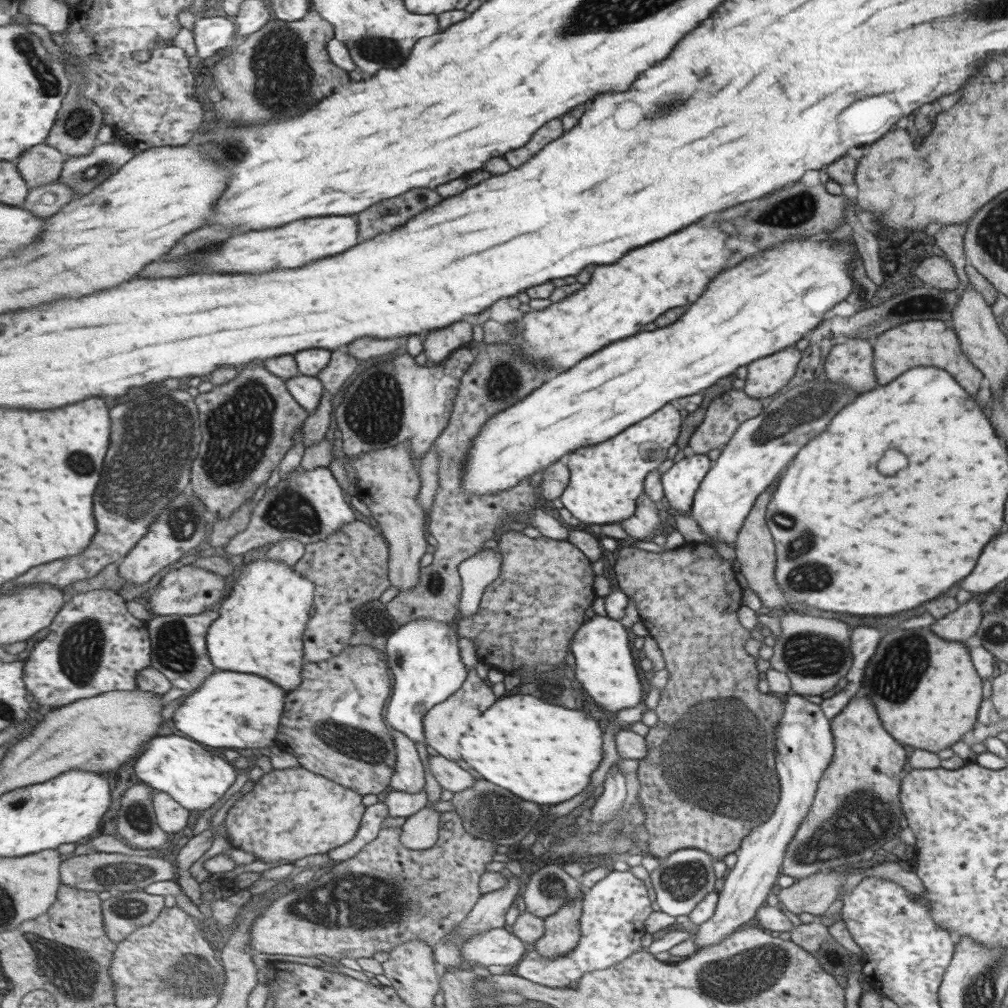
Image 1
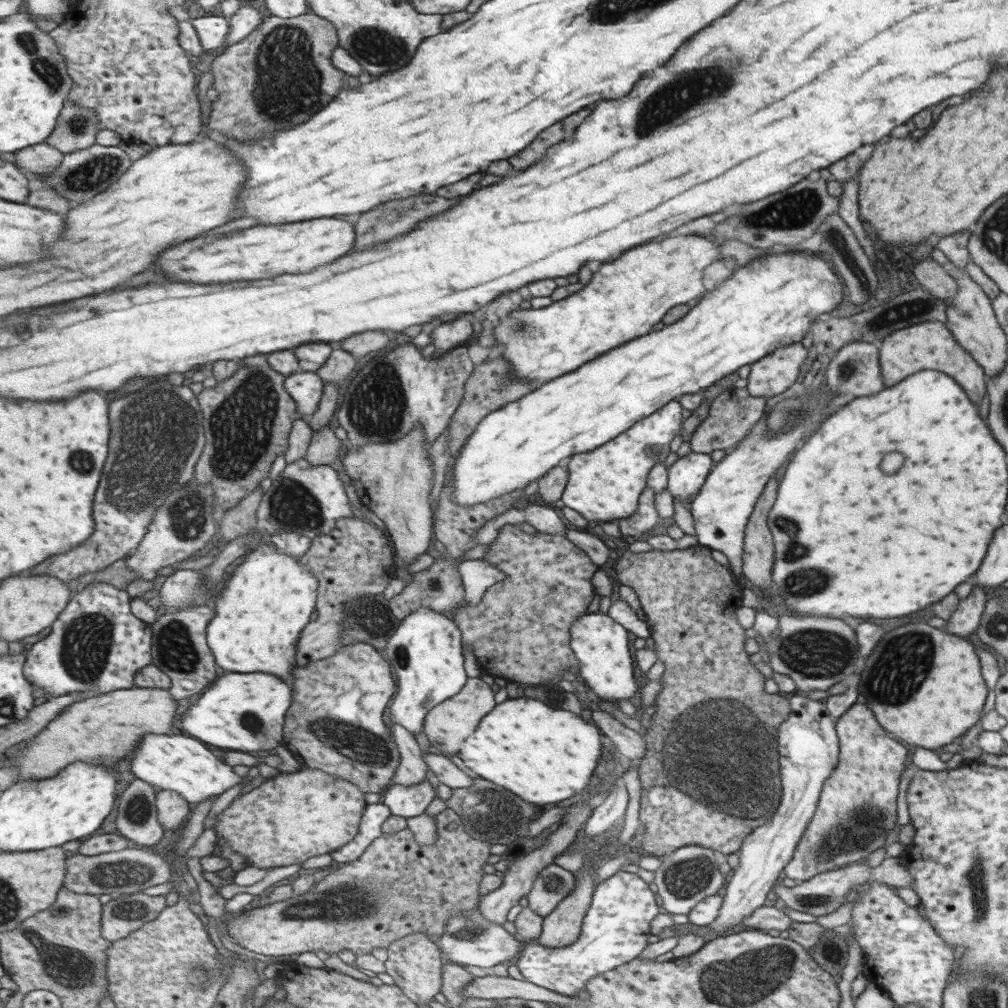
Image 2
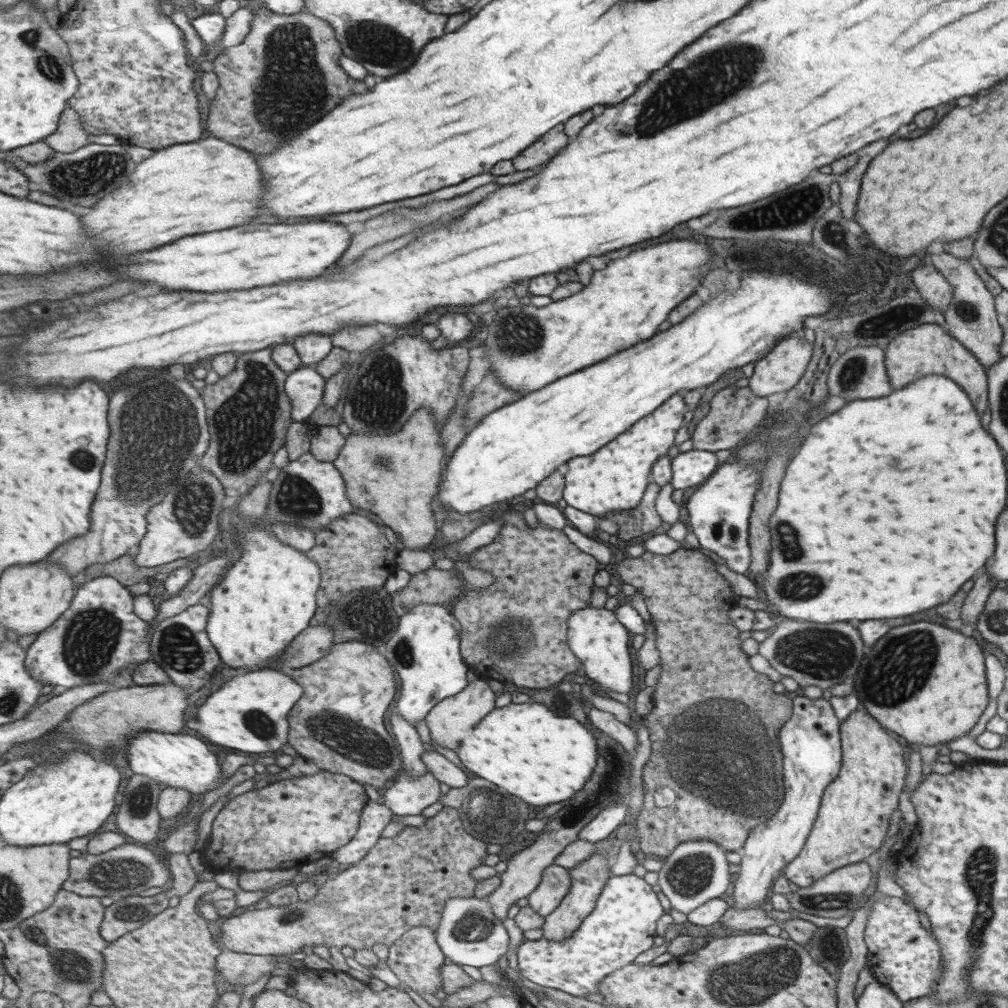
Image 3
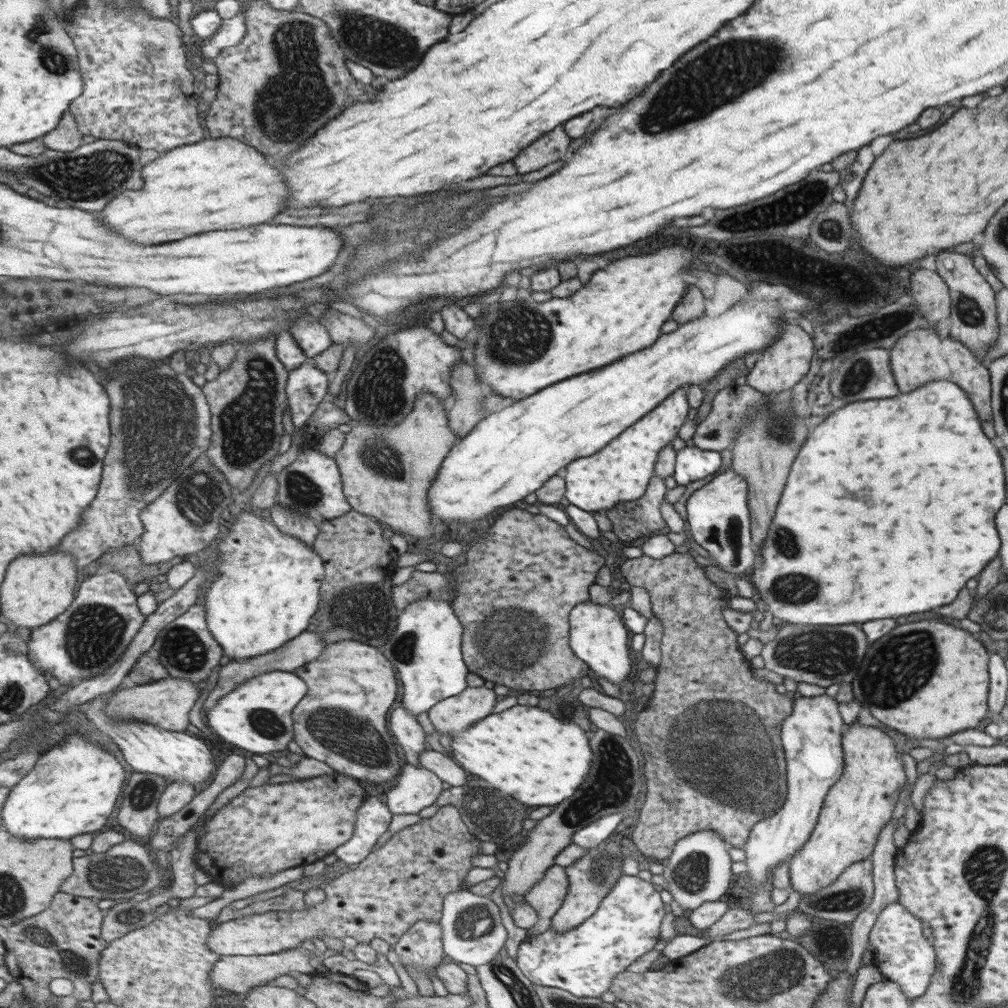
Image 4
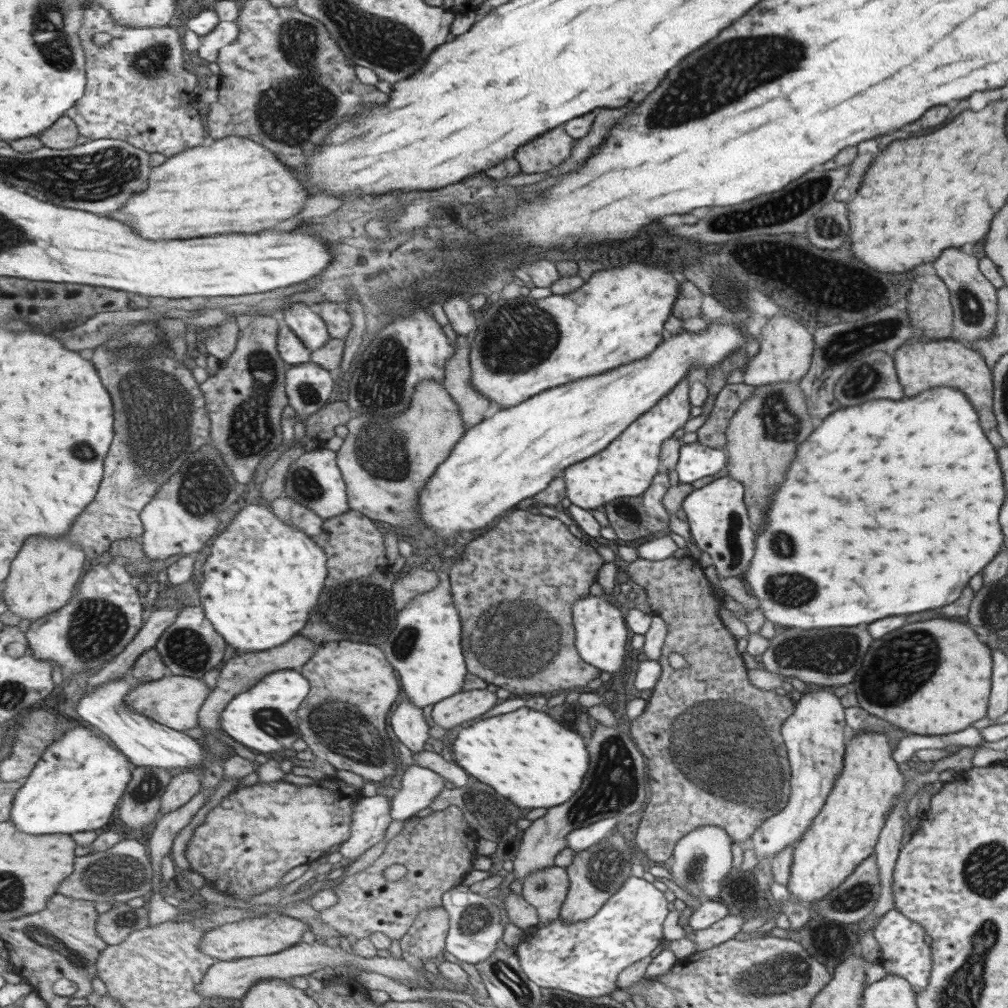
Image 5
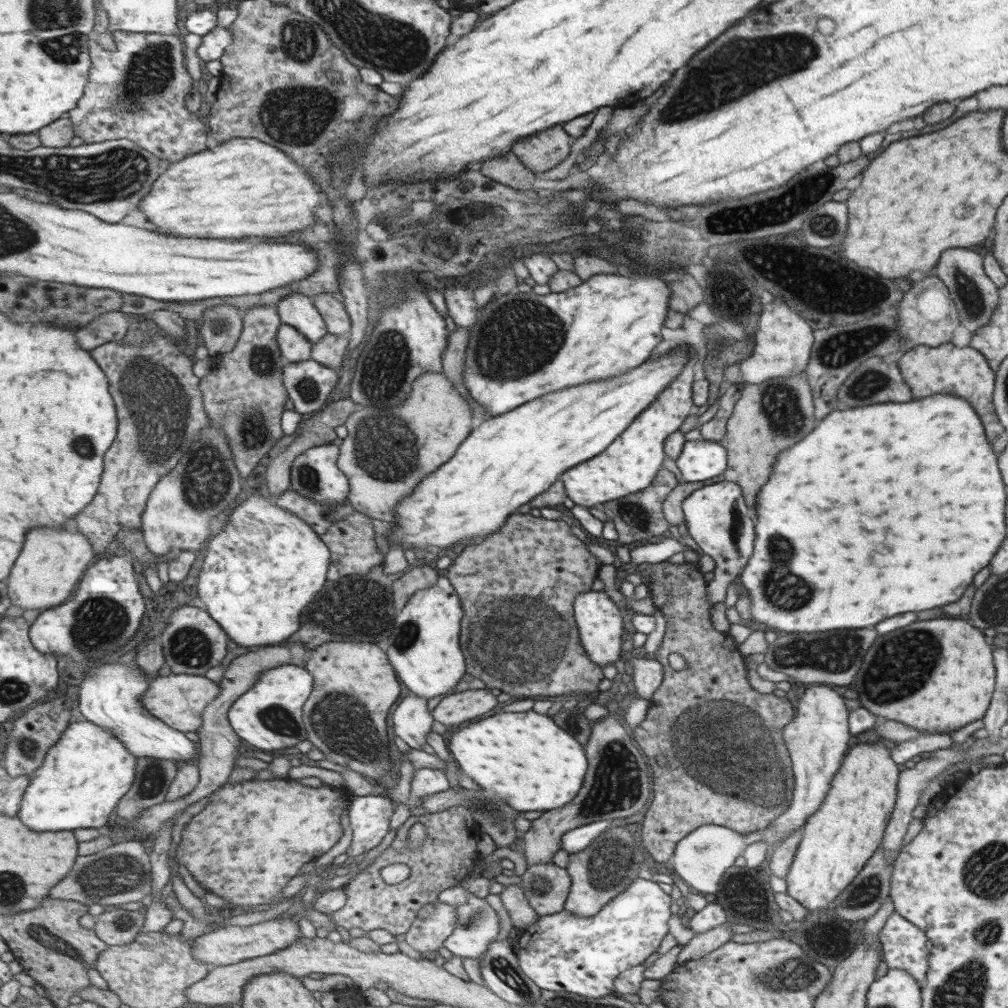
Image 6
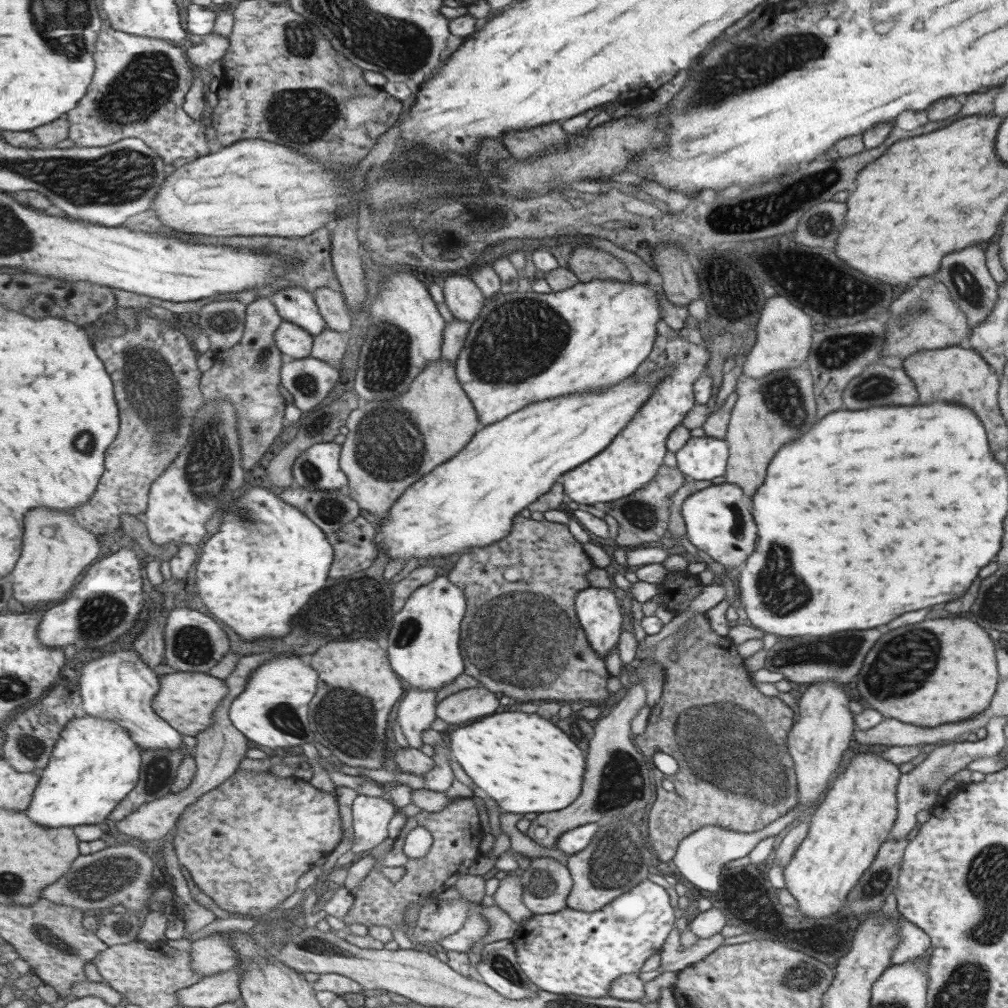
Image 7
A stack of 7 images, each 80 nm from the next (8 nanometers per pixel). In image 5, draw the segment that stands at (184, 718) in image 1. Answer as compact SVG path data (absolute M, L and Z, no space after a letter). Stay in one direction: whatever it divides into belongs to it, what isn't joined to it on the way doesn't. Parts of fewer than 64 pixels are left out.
M277 670L263 678L249 692L235 697L221 715L222 730L243 746L255 753L263 752L265 756L269 752L291 748L299 738L303 740L297 710L305 702L305 698L309 697L309 690L309 680L301 672Z

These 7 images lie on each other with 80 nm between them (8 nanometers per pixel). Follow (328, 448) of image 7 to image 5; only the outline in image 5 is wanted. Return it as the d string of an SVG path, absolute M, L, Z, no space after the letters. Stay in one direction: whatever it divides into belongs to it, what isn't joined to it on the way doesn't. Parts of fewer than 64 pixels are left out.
M321 447L302 454L288 470L285 496L301 501L324 519L345 514L349 510L349 499L347 483L338 465L338 452Z

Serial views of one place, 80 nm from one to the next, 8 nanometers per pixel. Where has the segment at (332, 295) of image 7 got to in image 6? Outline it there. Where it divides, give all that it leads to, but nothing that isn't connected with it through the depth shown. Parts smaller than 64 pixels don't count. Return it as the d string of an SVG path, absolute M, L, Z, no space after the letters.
M321 293L313 298L315 307L326 320L328 332L336 335L347 335L350 330L350 318L341 297Z

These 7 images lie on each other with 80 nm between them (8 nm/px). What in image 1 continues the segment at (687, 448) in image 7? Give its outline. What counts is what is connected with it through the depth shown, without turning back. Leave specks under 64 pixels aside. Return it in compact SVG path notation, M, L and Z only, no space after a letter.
M688 452L682 459L673 463L661 475L661 486L664 497L668 500L669 509L684 515L689 514L694 494L709 470L707 455L702 454Z

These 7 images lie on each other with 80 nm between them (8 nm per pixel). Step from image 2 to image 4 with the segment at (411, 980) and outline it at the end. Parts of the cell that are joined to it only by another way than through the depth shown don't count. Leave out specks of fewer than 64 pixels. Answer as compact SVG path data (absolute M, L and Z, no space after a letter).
M419 920L391 945L402 966L414 966L426 975L445 962L442 951L441 926L429 920Z

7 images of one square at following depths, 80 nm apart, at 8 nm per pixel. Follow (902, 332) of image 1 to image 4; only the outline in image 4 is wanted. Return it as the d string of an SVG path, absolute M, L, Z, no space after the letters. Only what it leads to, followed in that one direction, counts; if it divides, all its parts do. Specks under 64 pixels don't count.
M919 328L906 332L901 338L896 339L890 351L890 366L893 368L892 374L894 381L899 384L899 390L903 392L911 392L919 386L923 386L925 382L932 380L947 380L959 386L971 399L975 402L975 410L979 410L979 420L991 420L992 408L989 408L989 375L985 366L981 366L975 356L971 356L971 352L965 348L963 343L955 339L941 337L933 328Z

